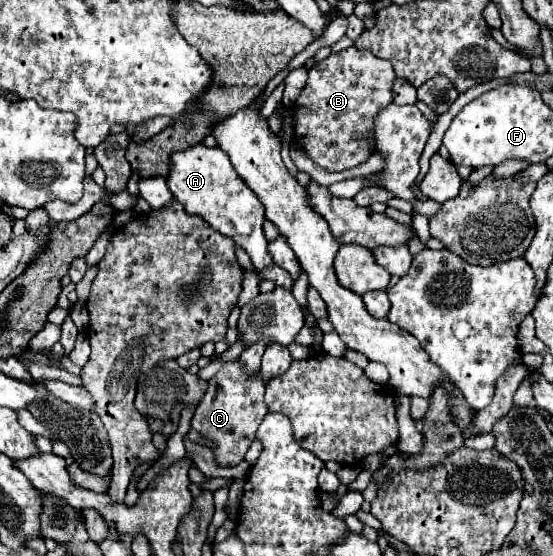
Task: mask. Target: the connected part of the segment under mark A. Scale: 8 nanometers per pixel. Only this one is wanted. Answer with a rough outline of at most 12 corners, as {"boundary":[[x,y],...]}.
{"boundary":[[227,153],[171,155],[167,185],[189,215],[273,265],[265,207]]}

